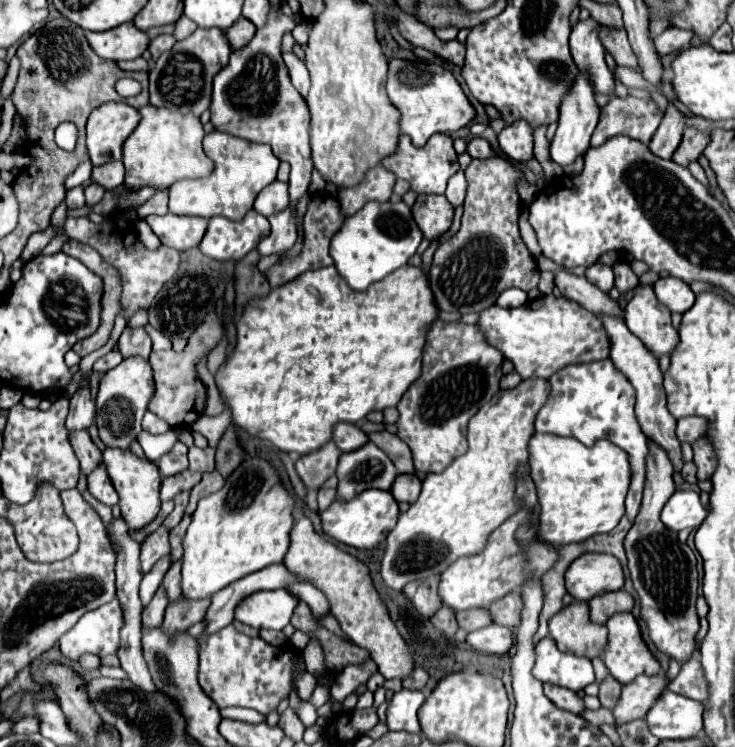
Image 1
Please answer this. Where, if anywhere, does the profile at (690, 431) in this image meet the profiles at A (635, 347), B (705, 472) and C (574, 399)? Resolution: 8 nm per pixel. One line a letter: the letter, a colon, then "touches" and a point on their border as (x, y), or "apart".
A: touches (675, 431)
B: touches (698, 438)
C: apart

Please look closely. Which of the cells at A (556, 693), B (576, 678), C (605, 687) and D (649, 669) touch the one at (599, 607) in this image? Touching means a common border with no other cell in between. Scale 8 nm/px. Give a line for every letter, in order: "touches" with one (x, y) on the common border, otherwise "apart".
A: apart
B: apart
C: apart
D: touches (616, 614)

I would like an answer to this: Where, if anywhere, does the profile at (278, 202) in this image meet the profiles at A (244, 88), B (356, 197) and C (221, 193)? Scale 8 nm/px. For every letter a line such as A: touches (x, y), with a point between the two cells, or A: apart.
A: touches (288, 193)
B: apart
C: touches (260, 192)

